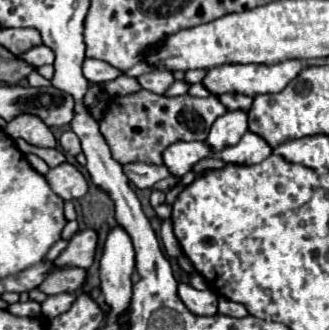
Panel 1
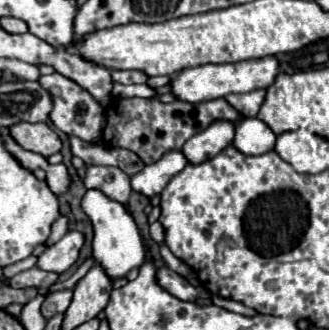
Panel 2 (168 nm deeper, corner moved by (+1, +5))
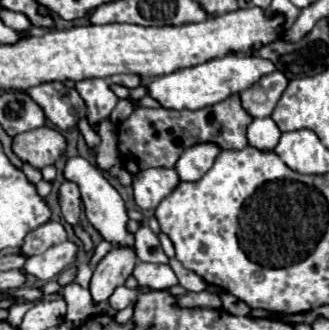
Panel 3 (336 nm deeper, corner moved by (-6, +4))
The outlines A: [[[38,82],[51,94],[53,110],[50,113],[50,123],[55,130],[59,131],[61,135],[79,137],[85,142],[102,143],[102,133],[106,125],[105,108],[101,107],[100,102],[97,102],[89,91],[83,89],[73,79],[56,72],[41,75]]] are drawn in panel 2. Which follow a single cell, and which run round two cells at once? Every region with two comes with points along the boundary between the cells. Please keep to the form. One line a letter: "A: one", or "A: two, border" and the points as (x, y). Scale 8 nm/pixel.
A: one

